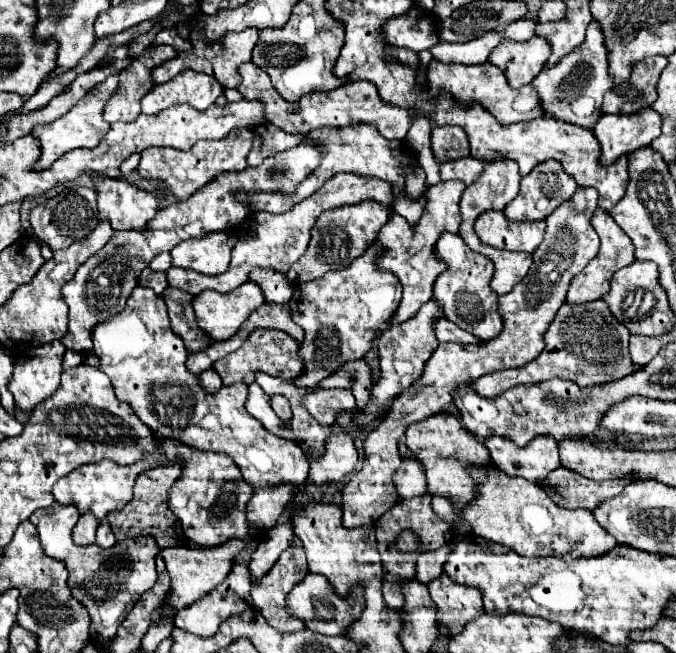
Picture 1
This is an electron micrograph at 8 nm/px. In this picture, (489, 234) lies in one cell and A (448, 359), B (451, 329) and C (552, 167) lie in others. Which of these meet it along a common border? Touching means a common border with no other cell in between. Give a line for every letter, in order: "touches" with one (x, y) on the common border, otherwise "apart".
A: touches (543, 236)
B: apart
C: touches (520, 221)

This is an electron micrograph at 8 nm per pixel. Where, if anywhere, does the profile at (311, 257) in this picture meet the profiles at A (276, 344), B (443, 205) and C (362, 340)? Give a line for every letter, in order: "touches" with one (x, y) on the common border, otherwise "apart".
A: apart
B: touches (382, 227)
C: touches (336, 270)

